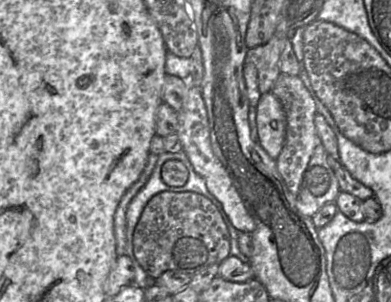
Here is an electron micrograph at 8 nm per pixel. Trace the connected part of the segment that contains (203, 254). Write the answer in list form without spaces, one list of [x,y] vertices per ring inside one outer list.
[[[164,191],[145,206],[133,237],[136,259],[147,275],[159,278],[165,271],[194,275],[230,255],[230,236],[217,207],[207,197],[187,191]]]

